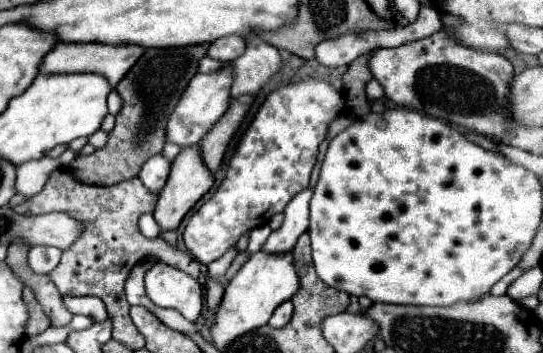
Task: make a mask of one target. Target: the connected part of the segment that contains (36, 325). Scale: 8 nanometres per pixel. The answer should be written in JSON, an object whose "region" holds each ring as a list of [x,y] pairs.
{"region":[[[25,287],[23,290],[23,300],[27,305],[29,319],[25,327],[28,337],[36,336],[48,329],[51,324],[49,318],[41,311],[41,306],[37,302],[34,293]]]}

